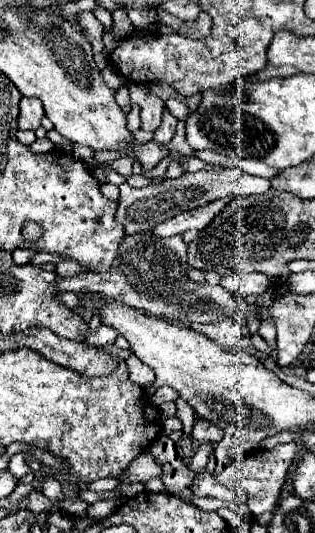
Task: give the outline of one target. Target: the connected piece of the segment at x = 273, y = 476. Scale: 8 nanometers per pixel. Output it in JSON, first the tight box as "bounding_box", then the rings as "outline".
{"bounding_box":[217,444,299,516],"outline":[[[283,444],[273,450],[257,450],[245,458],[233,462],[231,466],[227,466],[217,476],[217,480],[223,482],[223,486],[241,486],[247,492],[247,508],[251,510],[253,516],[261,516],[265,512],[273,512],[273,508],[277,506],[287,472],[289,472],[293,460],[297,458],[297,454],[299,454],[297,444]]]}

